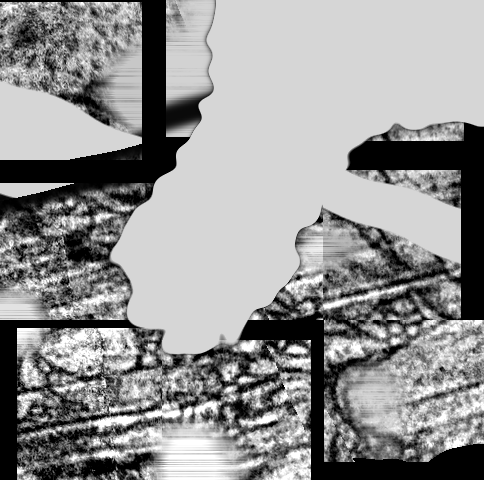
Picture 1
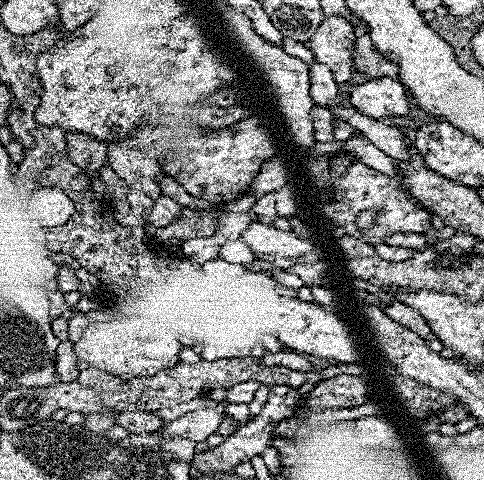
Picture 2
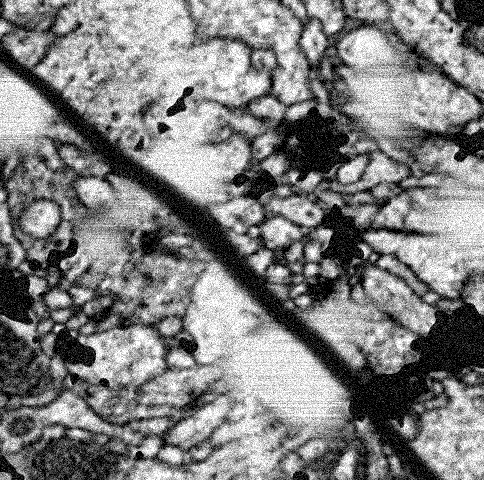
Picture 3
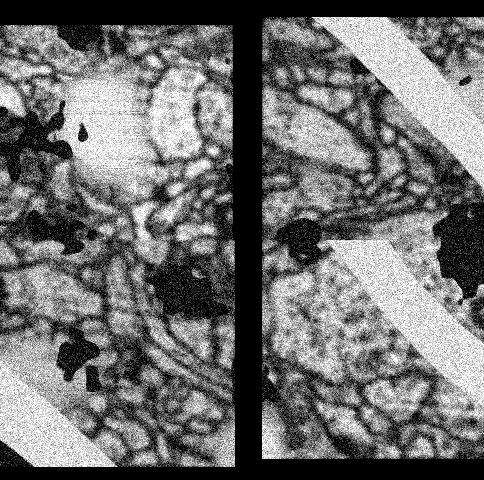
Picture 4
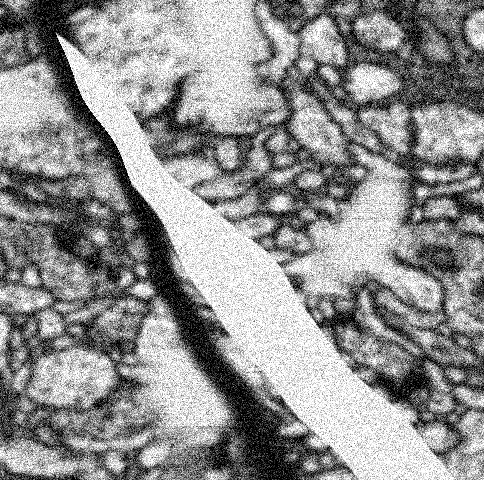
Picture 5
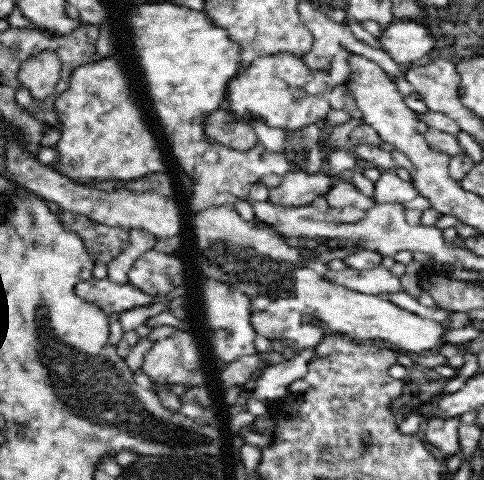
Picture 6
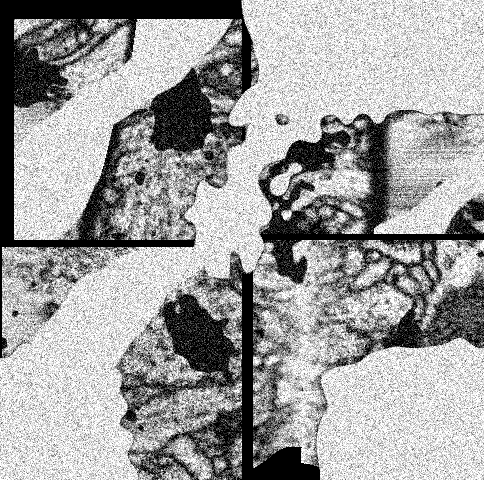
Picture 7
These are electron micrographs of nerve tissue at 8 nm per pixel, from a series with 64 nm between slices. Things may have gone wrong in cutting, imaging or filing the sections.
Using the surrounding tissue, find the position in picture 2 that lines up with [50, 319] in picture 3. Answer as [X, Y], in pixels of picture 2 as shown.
[63, 300]

